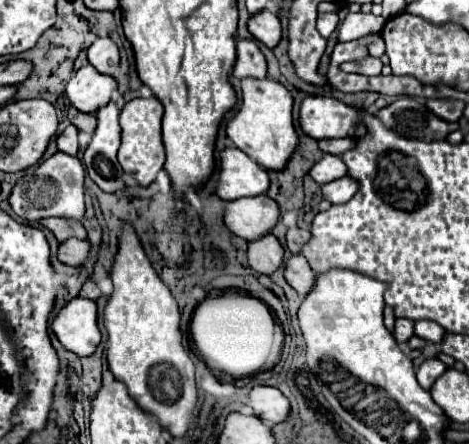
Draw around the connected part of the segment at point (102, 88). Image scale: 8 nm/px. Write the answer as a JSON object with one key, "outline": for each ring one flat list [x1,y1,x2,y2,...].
{"outline":[[81,67,67,83,69,101,83,113,95,113,111,101,111,93,117,91,117,79,95,71,95,67]]}

